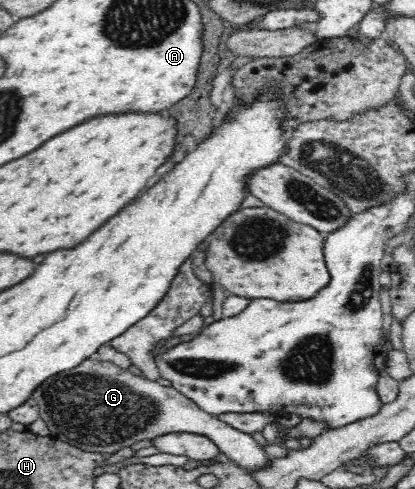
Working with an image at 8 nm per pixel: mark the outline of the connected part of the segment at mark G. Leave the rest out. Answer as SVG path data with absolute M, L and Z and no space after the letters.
M87 358L79 367L45 379L33 391L32 398L38 403L39 415L51 432L50 436L83 451L120 456L137 441L187 432L211 439L217 444L221 459L237 463L247 473L269 465L258 436L243 433L203 411L173 386L163 386L143 375L134 375L112 361Z

